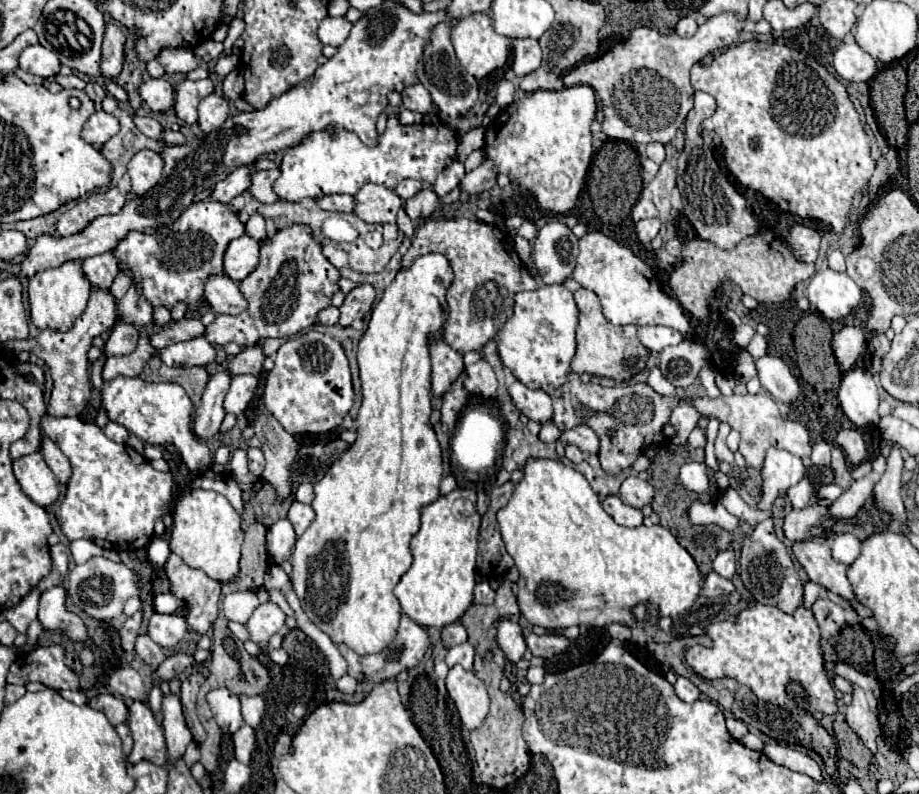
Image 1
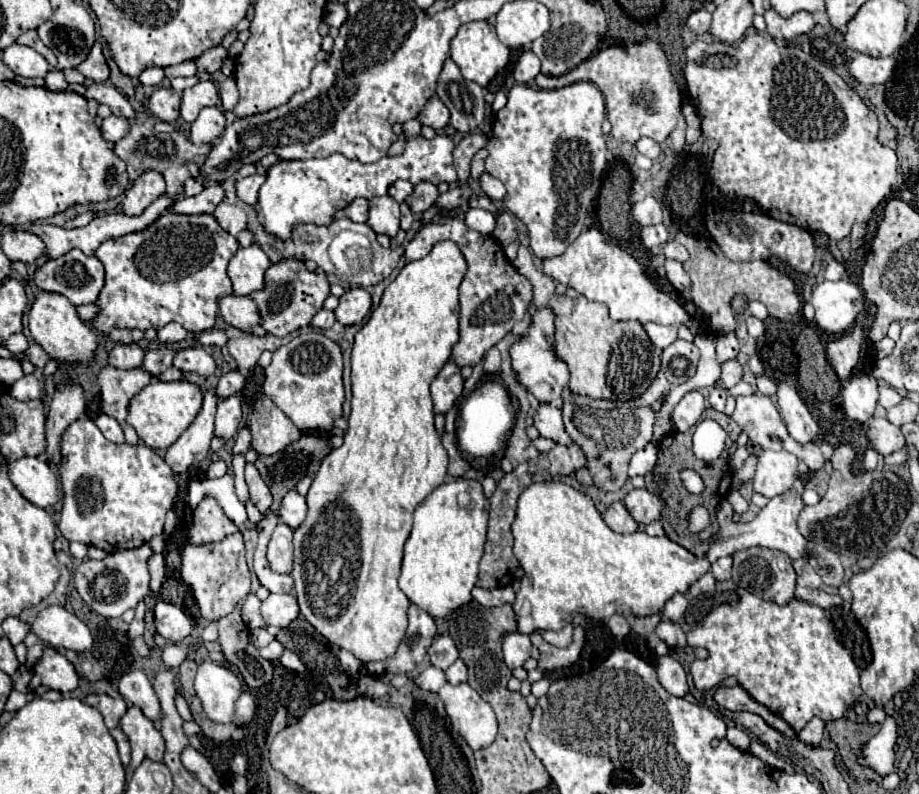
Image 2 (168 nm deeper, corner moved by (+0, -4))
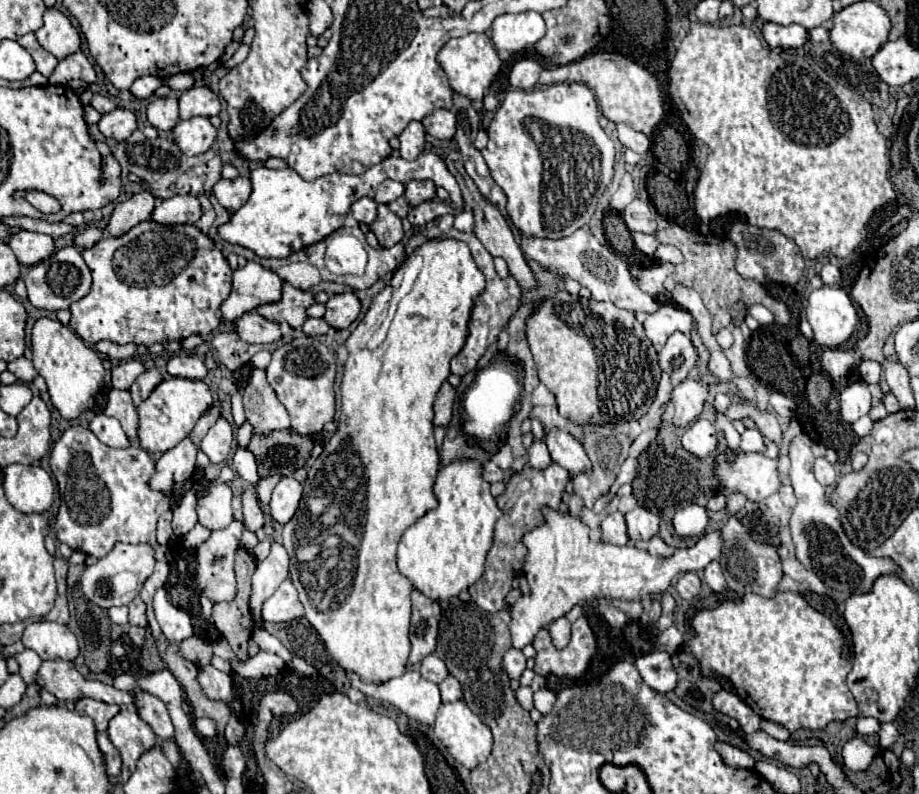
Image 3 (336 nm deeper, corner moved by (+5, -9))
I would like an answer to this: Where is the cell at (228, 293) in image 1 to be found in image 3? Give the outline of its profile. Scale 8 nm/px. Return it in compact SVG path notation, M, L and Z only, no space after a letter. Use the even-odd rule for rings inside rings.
M255 311L243 313L235 321L235 331L245 343L255 343L255 345L265 345L265 343L273 343L273 341L281 339L279 325L263 319Z

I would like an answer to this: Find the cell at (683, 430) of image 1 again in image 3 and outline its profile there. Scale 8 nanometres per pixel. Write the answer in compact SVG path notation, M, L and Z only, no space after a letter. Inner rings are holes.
M685 379L683 383L679 383L671 395L671 401L675 405L673 425L687 427L689 423L693 423L703 411L705 397L707 397L707 389L703 387L701 381Z

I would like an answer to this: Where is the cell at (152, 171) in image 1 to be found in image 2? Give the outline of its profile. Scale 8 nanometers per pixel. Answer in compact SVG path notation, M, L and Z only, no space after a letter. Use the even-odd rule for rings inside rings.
M144 172L130 190L126 190L124 200L122 200L122 208L124 214L128 216L140 216L156 198L160 198L160 194L164 194L166 184L162 174L158 172Z

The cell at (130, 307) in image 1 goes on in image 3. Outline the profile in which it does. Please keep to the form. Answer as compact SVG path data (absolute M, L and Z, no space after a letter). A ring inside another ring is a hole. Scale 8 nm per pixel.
M99 341L97 345L97 351L109 355L111 359L117 359L117 361L123 361L123 359L131 359L137 351L137 345L135 343L127 343L127 345L117 345L113 341Z

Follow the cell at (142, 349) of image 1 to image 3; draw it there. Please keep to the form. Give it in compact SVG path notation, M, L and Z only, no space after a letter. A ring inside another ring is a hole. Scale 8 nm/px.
M111 389L107 395L107 407L103 413L119 419L119 423L129 439L137 437L137 409L133 405L131 391Z

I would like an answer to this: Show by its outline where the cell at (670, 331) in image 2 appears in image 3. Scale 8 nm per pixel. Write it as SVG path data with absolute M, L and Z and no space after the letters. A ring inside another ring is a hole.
M663 305L655 315L649 315L643 323L645 335L655 347L663 347L669 335L673 335L675 331L689 335L693 325L695 325L693 315L673 305Z

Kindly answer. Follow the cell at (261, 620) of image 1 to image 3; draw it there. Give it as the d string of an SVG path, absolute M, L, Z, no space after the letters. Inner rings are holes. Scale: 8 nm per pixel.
M289 579L283 581L279 589L263 603L261 617L263 621L271 621L271 623L283 623L283 621L293 621L293 619L303 617L303 607Z

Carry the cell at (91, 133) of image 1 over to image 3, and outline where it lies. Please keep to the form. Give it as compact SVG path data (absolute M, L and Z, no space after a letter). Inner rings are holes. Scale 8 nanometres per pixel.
M115 109L107 115L103 115L99 121L99 131L105 137L111 137L115 141L125 141L135 129L137 129L135 115L125 109Z

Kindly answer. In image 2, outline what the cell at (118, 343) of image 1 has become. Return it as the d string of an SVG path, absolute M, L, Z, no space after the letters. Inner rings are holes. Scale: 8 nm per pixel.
M128 344L128 346L114 346L110 352L110 366L120 368L120 370L134 370L140 368L144 362L144 350L138 344Z

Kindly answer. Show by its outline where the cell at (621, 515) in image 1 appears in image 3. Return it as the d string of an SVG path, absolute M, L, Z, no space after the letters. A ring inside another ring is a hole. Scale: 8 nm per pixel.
M615 511L615 513L609 513L603 523L601 523L601 529L603 529L603 541L605 543L611 543L611 545L625 545L629 541L627 537L627 525L625 525L625 517Z

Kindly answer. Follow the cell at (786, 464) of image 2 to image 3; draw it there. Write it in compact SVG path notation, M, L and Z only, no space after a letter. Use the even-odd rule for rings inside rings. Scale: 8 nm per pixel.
M723 452L717 455L715 465L721 477L719 492L723 495L741 491L751 501L763 501L781 487L777 459L769 459L759 453L739 453L735 461L729 462Z

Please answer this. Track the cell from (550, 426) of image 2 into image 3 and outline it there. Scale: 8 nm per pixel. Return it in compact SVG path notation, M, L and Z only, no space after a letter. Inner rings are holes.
M545 429L545 445L551 453L551 459L561 467L569 469L571 475L587 471L587 467L591 465L581 443L563 429Z

